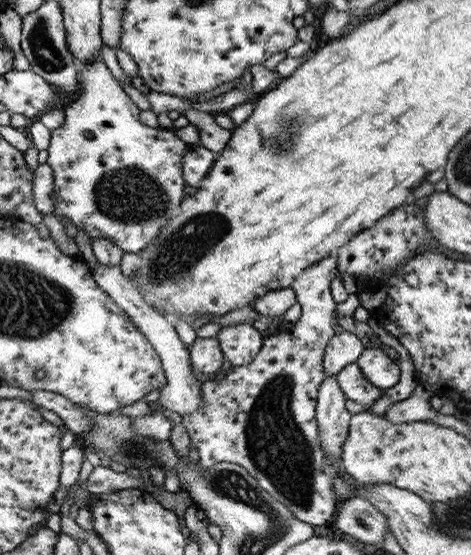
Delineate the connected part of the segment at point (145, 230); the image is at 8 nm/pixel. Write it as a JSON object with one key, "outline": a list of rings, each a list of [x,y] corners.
{"outline":[[[100,53],[96,54],[86,65],[79,66],[78,70],[78,96],[72,99],[66,107],[63,108],[64,123],[58,129],[52,129],[49,134],[49,143],[46,146],[48,155],[45,165],[52,171],[54,182],[52,182],[52,191],[54,193],[54,203],[52,213],[57,220],[66,219],[74,224],[76,230],[81,230],[90,241],[97,239],[110,240],[111,243],[126,253],[138,253],[142,247],[148,246],[155,236],[161,231],[164,223],[174,217],[180,211],[180,199],[184,191],[184,180],[182,179],[182,159],[186,153],[186,143],[176,137],[174,131],[162,128],[150,128],[139,121],[140,110],[126,96],[122,90],[122,83],[119,82],[111,71],[104,65]]]}

